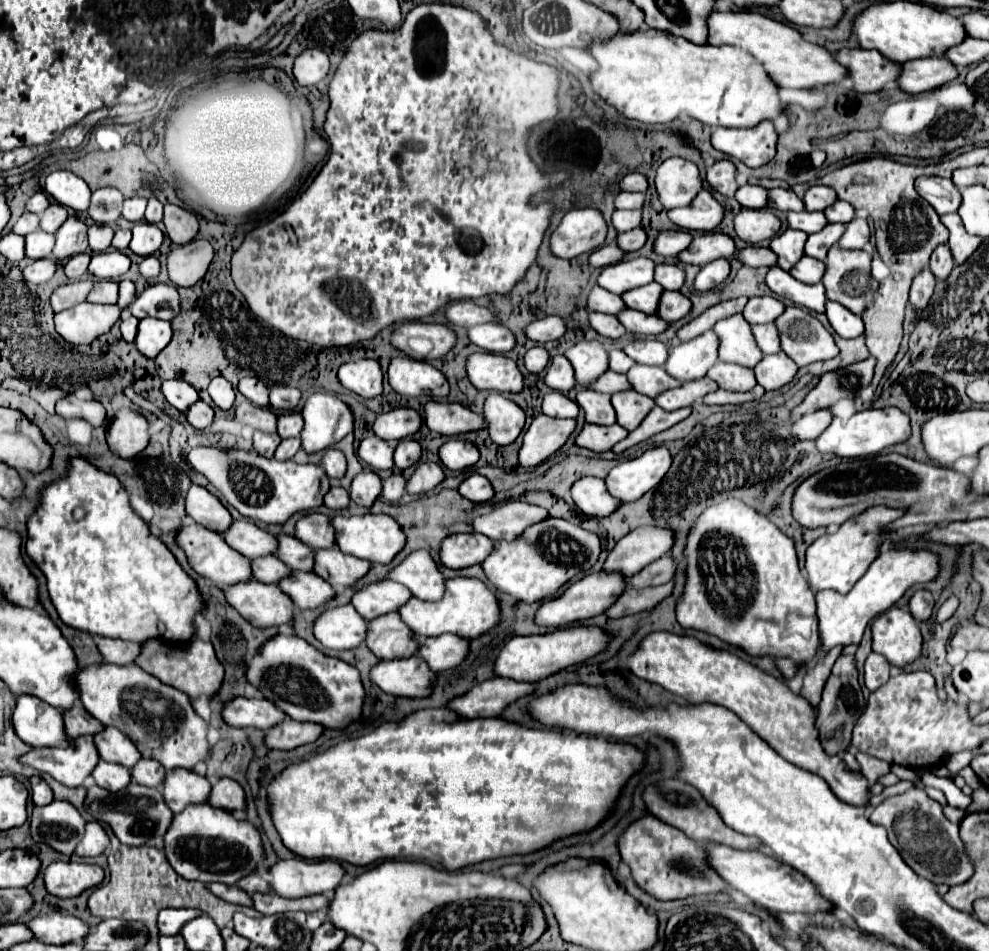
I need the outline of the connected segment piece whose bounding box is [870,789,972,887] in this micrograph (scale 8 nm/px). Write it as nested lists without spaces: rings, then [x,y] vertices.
[[[910,789],[902,795],[884,799],[872,811],[870,821],[882,825],[888,831],[888,839],[904,857],[904,861],[914,869],[914,873],[920,873],[920,877],[926,877],[934,885],[960,885],[968,881],[968,875],[972,875],[972,859],[968,857],[968,853],[964,853],[964,843],[958,835],[958,825],[944,817],[942,805],[930,799],[926,791]]]

